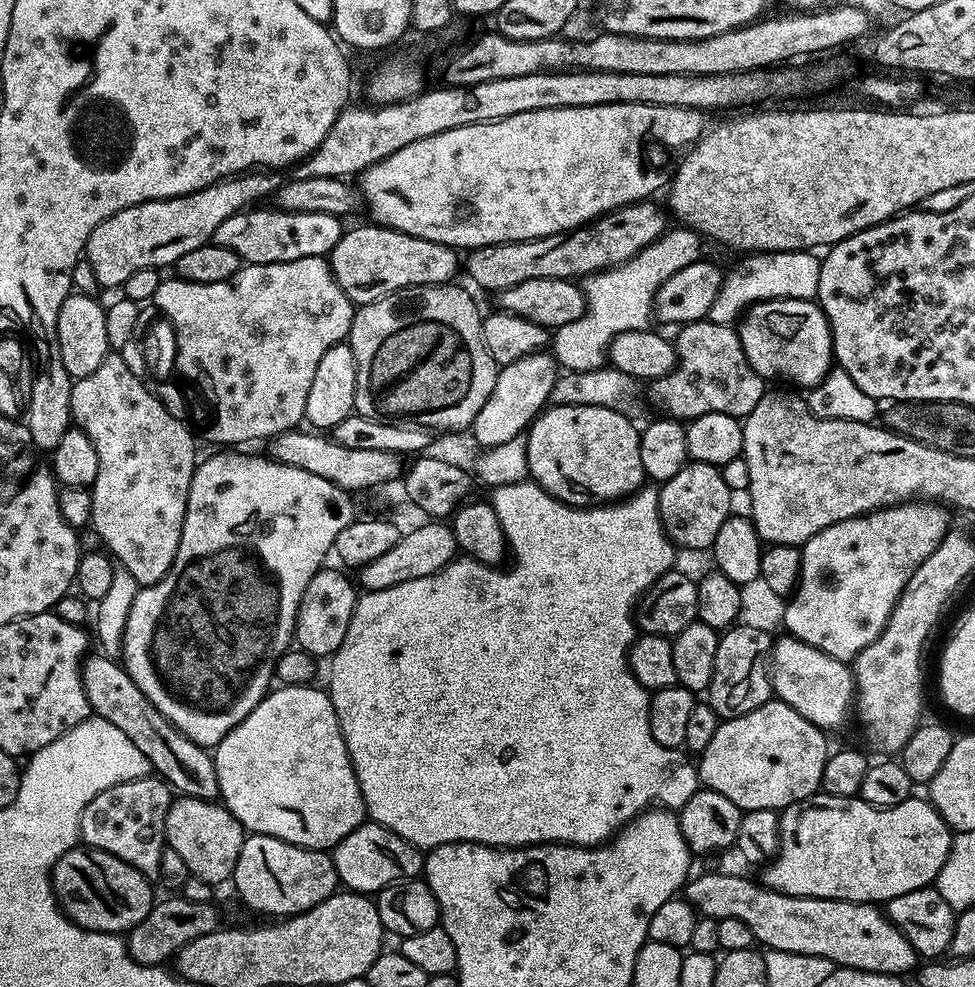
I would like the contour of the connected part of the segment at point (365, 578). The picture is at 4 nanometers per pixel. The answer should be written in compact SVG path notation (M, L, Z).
M444 522L424 523L428 524L420 524L409 532L405 531L390 550L358 568L358 574L360 574L358 584L364 592L390 590L390 586L399 586L401 582L410 582L414 578L426 578L457 559L458 549L451 527Z

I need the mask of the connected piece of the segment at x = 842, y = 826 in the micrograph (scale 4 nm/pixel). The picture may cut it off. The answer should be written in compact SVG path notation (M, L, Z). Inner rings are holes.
M817 794L809 800L799 800L796 804L783 809L779 813L780 817L780 848L771 861L763 865L762 883L766 888L772 888L775 892L790 894L791 896L809 896L810 898L826 898L827 900L845 900L855 904L875 904L883 905L885 902L898 898L898 894L910 894L910 890L929 887L935 881L936 875L942 870L946 858L950 854L953 831L938 814L938 810L933 806L932 801L927 798L910 798L893 808L876 808L873 804L867 804L859 796L825 796Z

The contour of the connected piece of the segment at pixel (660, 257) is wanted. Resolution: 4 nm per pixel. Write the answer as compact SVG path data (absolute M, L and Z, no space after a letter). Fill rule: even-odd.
M683 226L675 227L669 227L664 235L658 237L654 243L643 248L638 254L634 254L634 258L630 258L613 268L607 268L601 272L594 272L590 276L583 277L582 287L586 307L582 318L555 329L550 340L550 351L556 357L557 365L561 369L569 372L582 372L603 368L606 364L608 343L615 336L630 330L649 327L650 322L648 322L648 319L650 321L653 319L656 295L662 286L662 282L666 282L666 278L670 278L670 274L678 274L678 270L690 266L695 260L701 259L702 256L702 252L700 252L700 243L702 243L700 233Z

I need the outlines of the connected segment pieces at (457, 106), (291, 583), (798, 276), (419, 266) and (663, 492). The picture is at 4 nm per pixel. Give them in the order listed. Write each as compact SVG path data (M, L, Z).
M832 60L829 64L816 64L807 72L804 68L796 68L800 66L773 66L767 70L759 72L735 72L734 74L714 74L713 76L687 76L686 74L622 74L621 72L589 72L587 70L565 70L562 72L535 72L534 74L518 74L518 78L494 78L494 82L478 82L477 84L449 84L447 86L439 86L440 88L429 87L423 92L419 92L416 96L412 96L408 100L399 100L393 104L364 104L353 103L351 106L345 106L338 114L338 118L334 122L334 126L330 126L330 130L326 134L326 138L322 138L322 142L318 147L301 160L299 164L291 169L291 179L298 178L330 178L331 176L339 176L341 178L352 178L364 171L365 168L372 164L382 162L382 158L390 158L390 154L394 154L398 150L402 150L402 146L410 146L410 142L418 142L422 138L430 138L434 134L442 134L446 130L454 130L458 126L474 126L475 124L489 124L495 120L502 118L510 118L514 114L526 114L530 110L558 110L559 108L581 108L582 106L602 106L603 104L657 104L658 106L682 106L683 108L697 108L699 112L711 114L715 108L736 108L738 110L742 104L752 104L754 106L758 100L768 100L771 96L800 96L803 92L808 92L811 88L828 88L831 84L836 84L844 76L844 68L838 61Z
M216 450L213 456L208 456L199 461L196 465L196 473L192 475L190 482L190 494L188 495L188 505L186 506L186 518L182 526L182 538L178 542L178 554L174 554L174 562L170 566L170 570L156 584L145 584L139 589L137 596L134 598L133 606L130 608L129 617L126 618L124 639L123 639L123 655L122 665L128 672L130 678L134 680L134 684L138 689L150 700L150 702L160 711L173 726L177 728L186 738L193 740L194 743L200 744L207 750L215 749L217 744L222 742L222 738L226 738L226 734L230 734L230 730L234 730L234 726L238 726L238 722L242 722L242 718L246 718L246 714L250 714L250 710L254 710L254 706L258 706L258 702L262 702L262 698L268 695L274 684L274 673L276 670L276 660L283 652L289 651L290 645L294 640L296 631L296 615L298 614L298 606L302 594L306 590L306 586L310 582L310 578L314 578L314 574L325 567L324 560L333 551L335 539L346 526L349 526L353 520L357 519L356 504L353 493L342 490L338 486L334 486L334 482L326 482L326 478L318 478L318 474L310 474L310 470L298 470L298 466L286 466L280 464L276 460L269 458L267 455L247 456L244 450Z
M805 250L802 252L758 252L755 254L745 255L740 258L740 261L733 266L732 269L727 269L722 286L718 290L718 298L714 298L714 306L710 306L710 310L707 314L707 319L718 322L719 324L732 324L748 308L751 304L760 303L763 300L774 300L774 299L804 299L804 300L816 300L816 291L818 290L818 278L820 277L820 262L821 257L817 255L815 251Z
M367 222L361 228L350 227L343 233L343 236L332 248L330 253L330 263L332 273L342 286L342 290L352 299L353 305L359 306L369 304L383 296L389 296L392 292L401 292L403 288L421 288L427 284L447 284L455 281L456 271L461 271L462 260L458 257L457 249L430 242L426 238L411 236L405 232L399 232L393 228L383 227L375 222Z
M688 462L678 470L678 474L661 483L658 491L660 521L664 523L669 540L681 549L711 549L714 538L718 538L718 530L722 522L726 522L734 512L732 508L734 494L726 486L720 468L715 464Z

